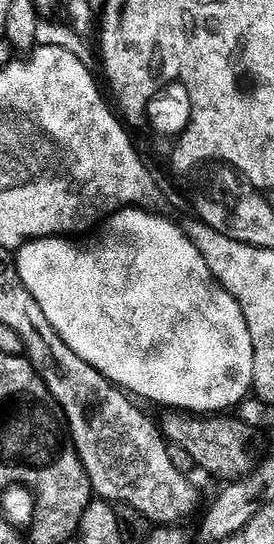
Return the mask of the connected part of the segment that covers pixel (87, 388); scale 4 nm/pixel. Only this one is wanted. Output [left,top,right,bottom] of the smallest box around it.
[36,343,196,526]

